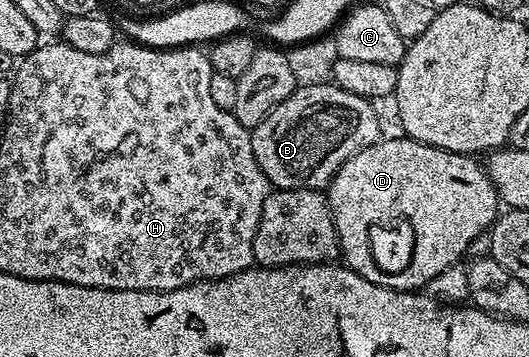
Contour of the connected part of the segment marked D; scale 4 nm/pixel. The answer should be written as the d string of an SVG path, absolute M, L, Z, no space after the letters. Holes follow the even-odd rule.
M406 136L398 137L384 137L369 148L349 156L349 160L345 160L345 164L341 164L341 168L332 176L331 184L325 193L333 224L337 228L342 261L373 284L381 284L390 290L419 292L430 287L431 281L441 276L445 268L456 265L466 255L469 244L474 239L490 231L501 213L501 203L486 169L480 163L478 166L475 163L478 161L472 155L442 150ZM349 210L357 210L357 246L361 248L367 244L367 252L351 252L351 246L347 242Z

